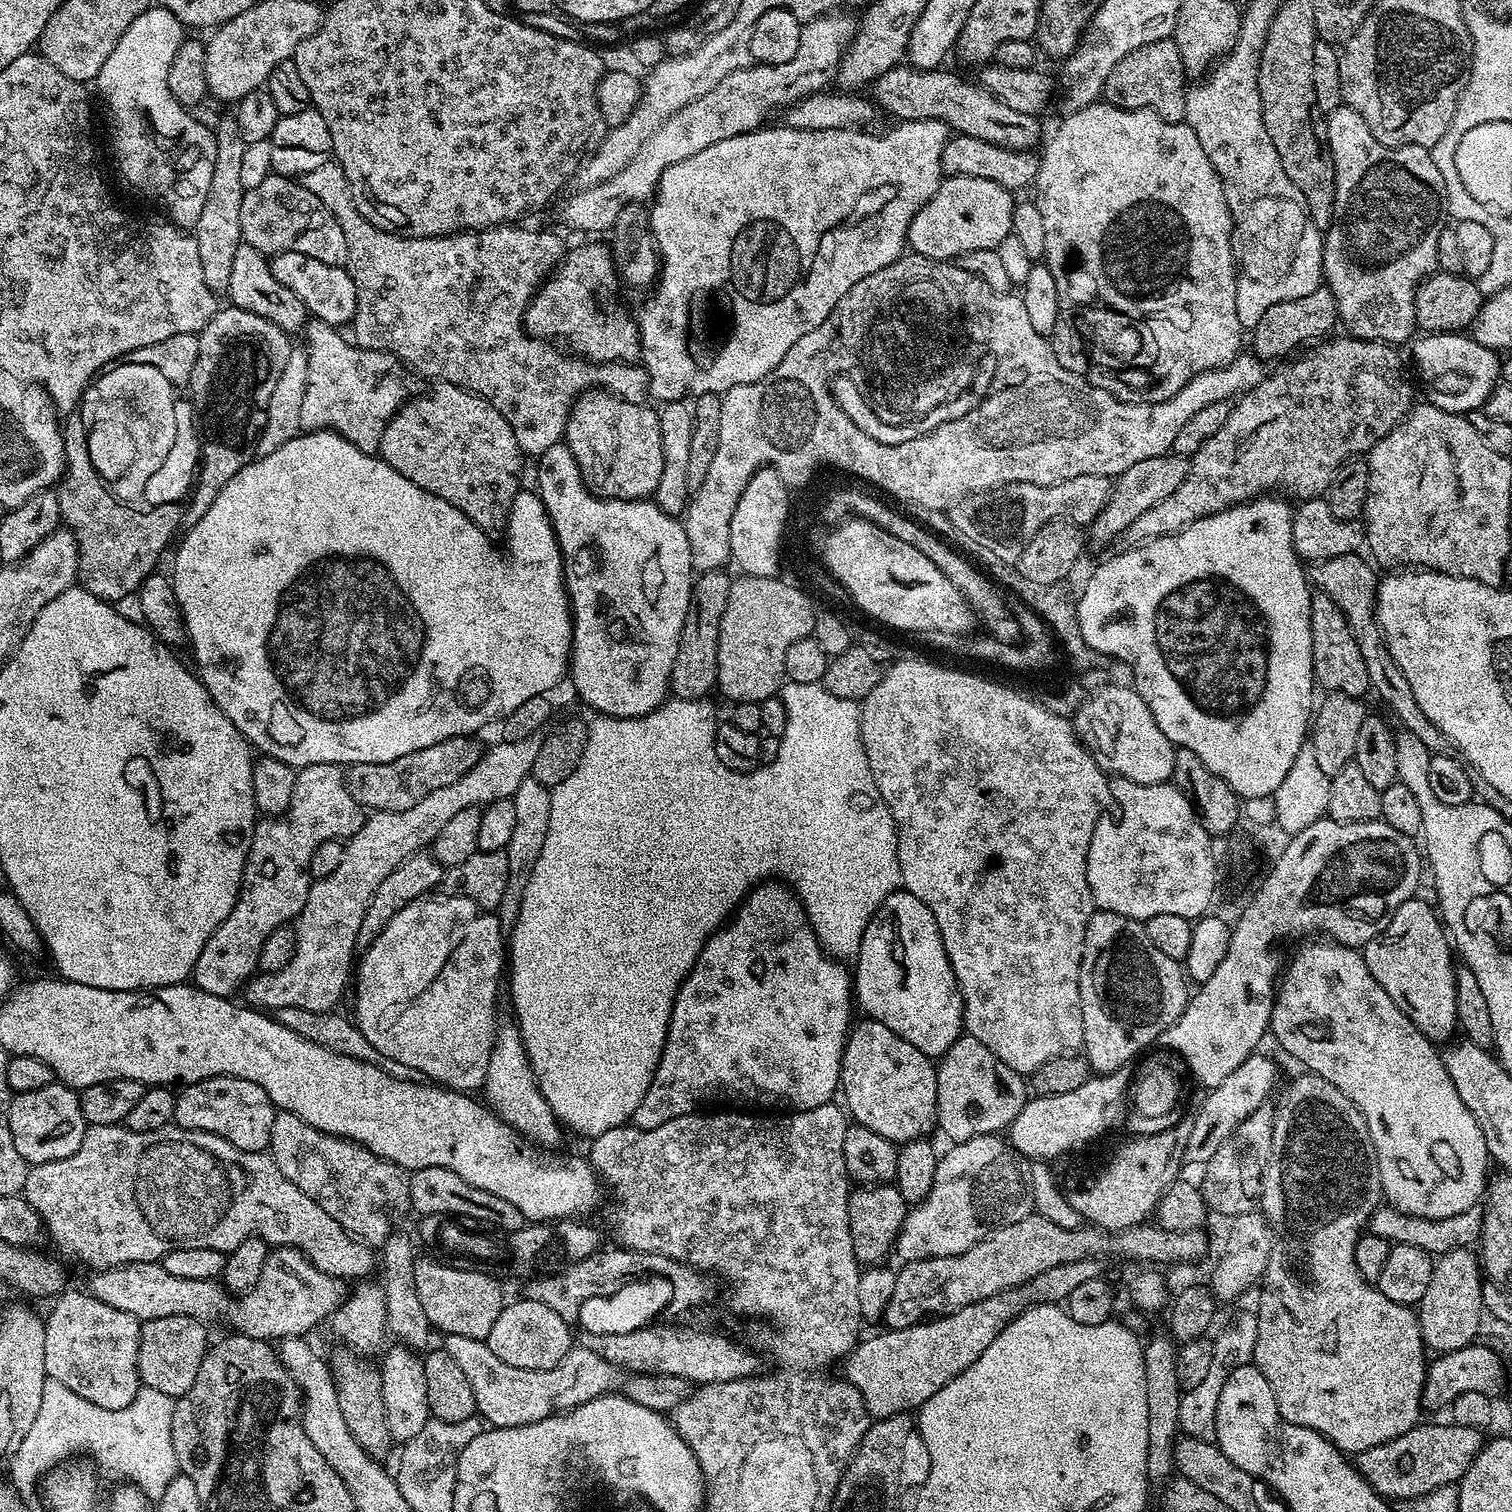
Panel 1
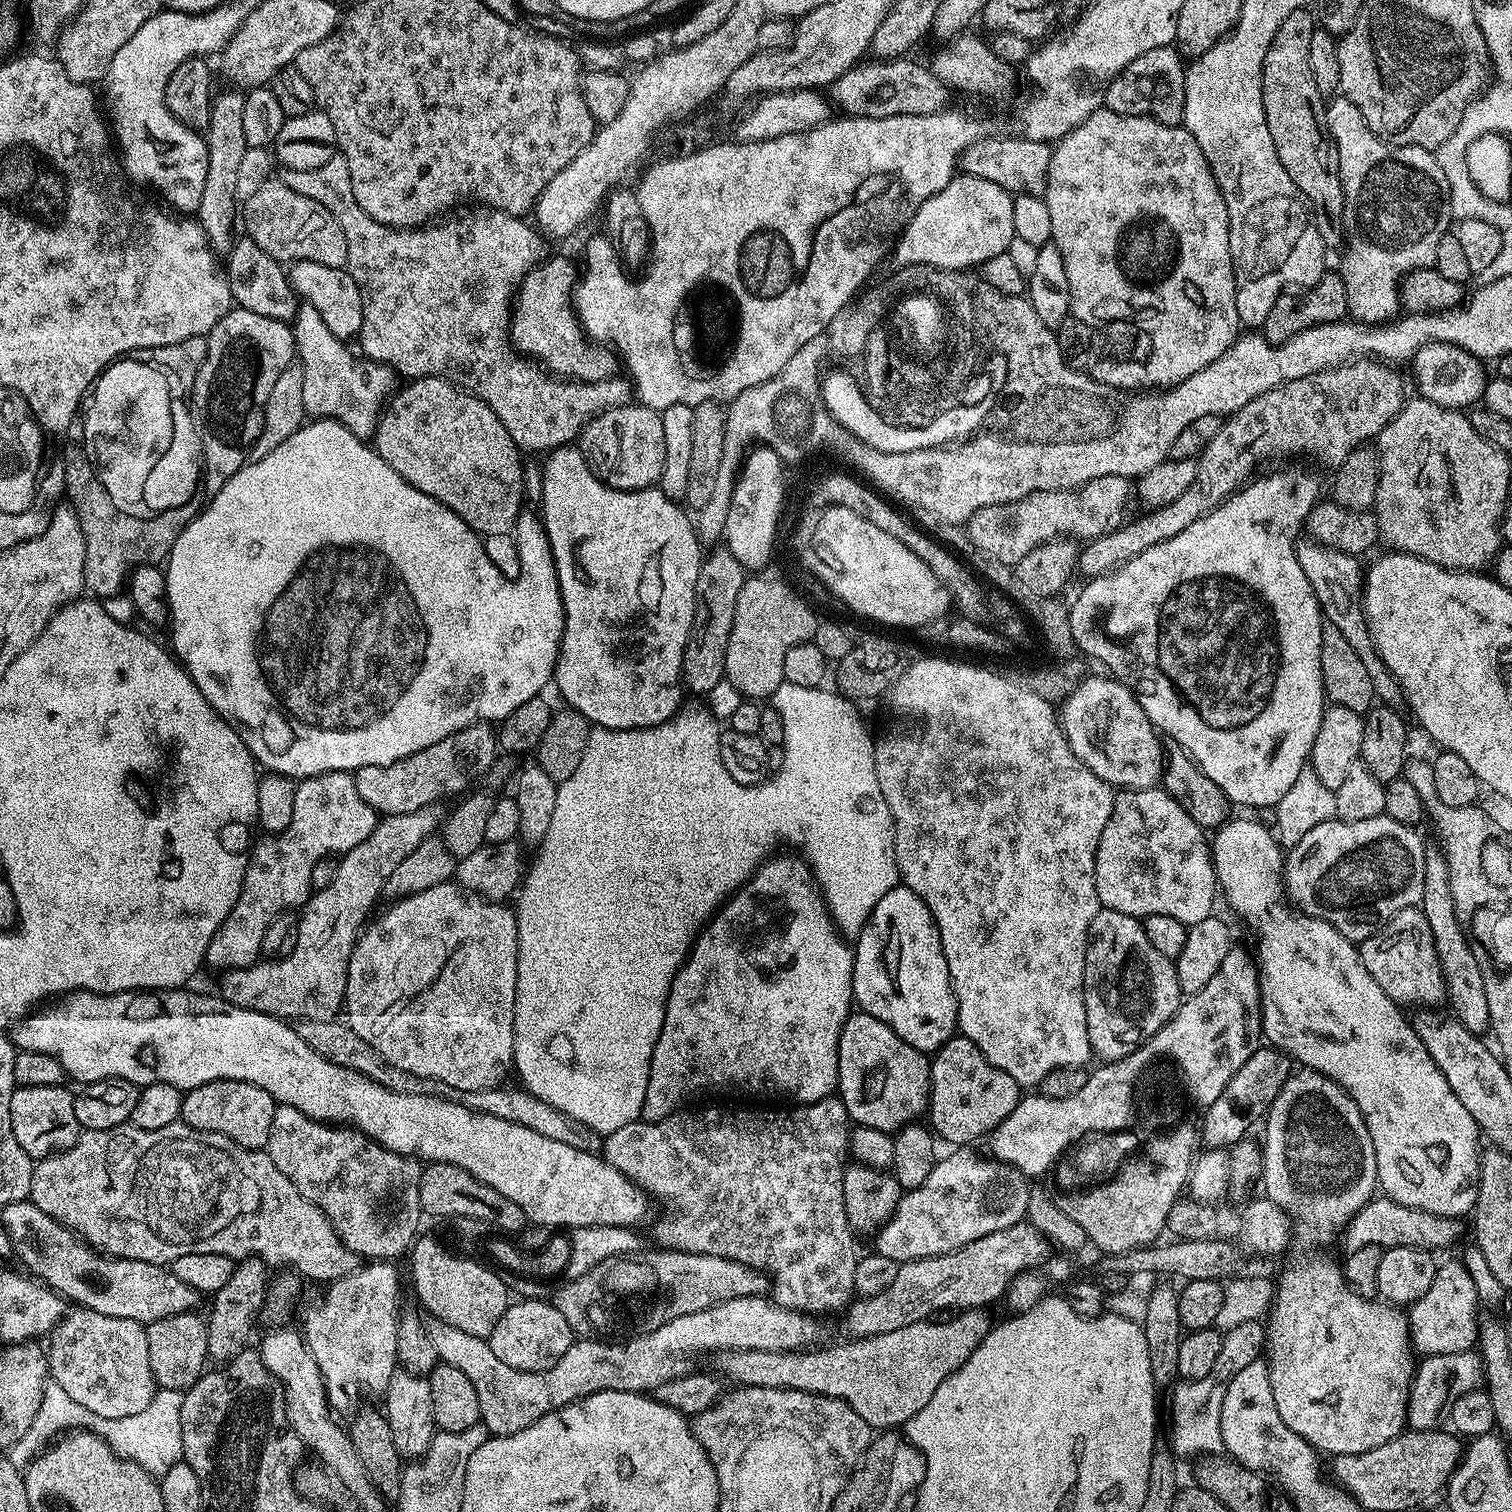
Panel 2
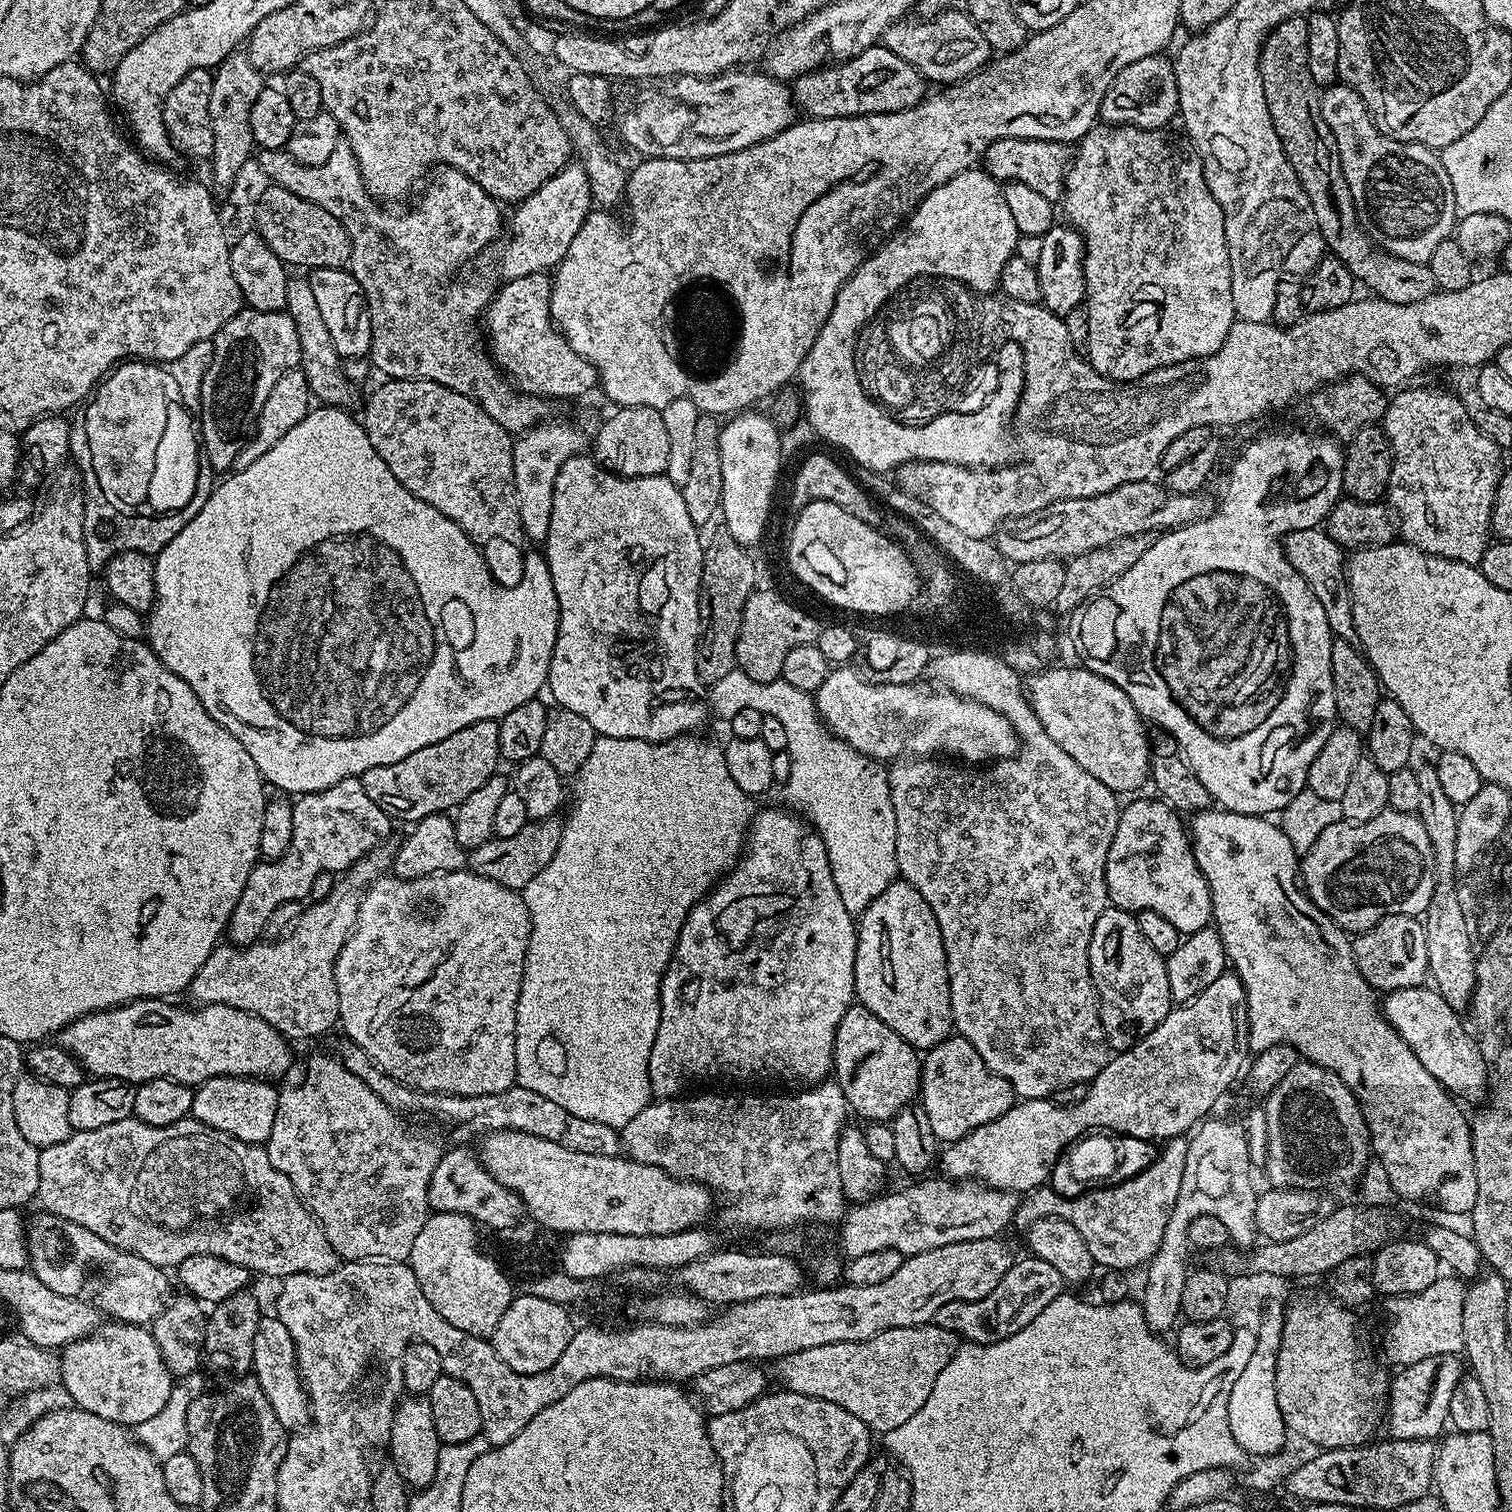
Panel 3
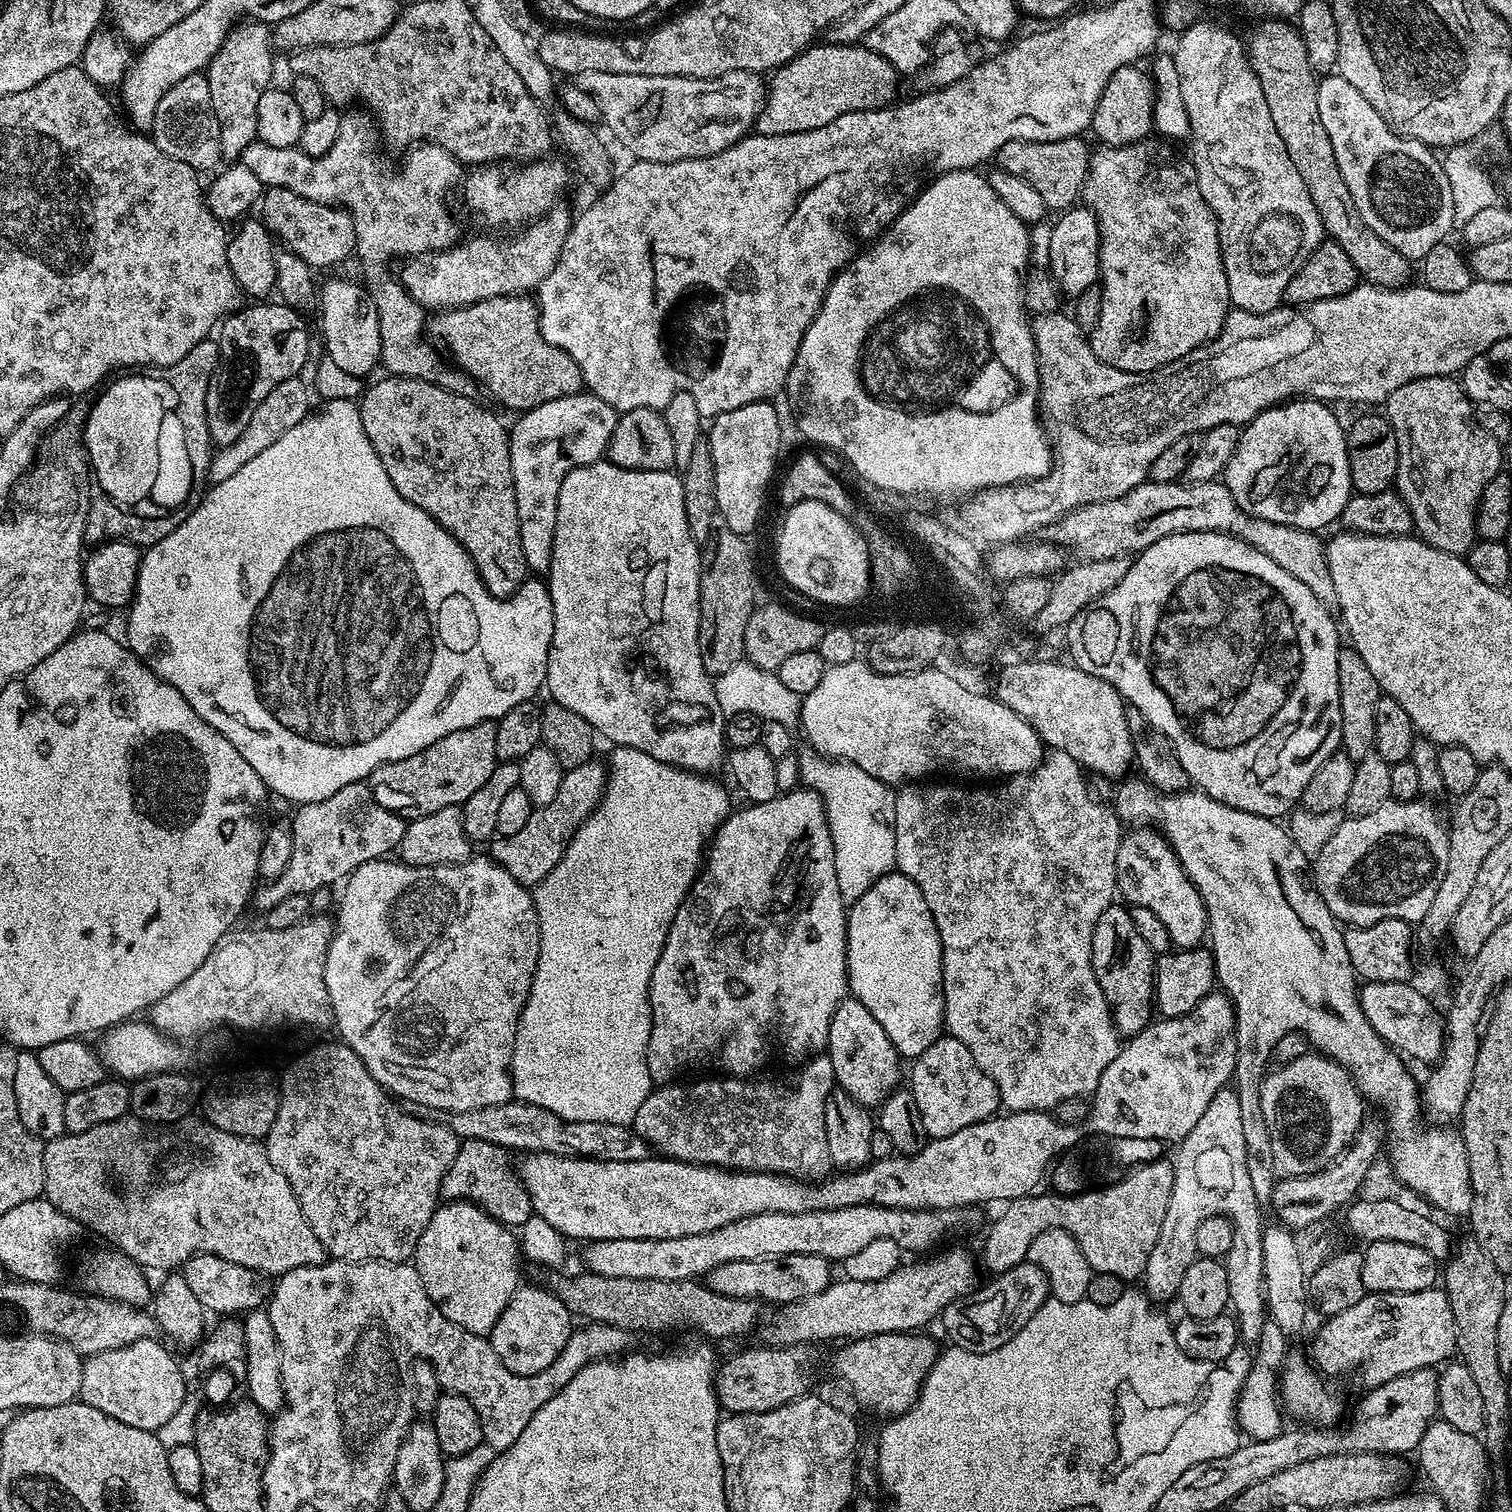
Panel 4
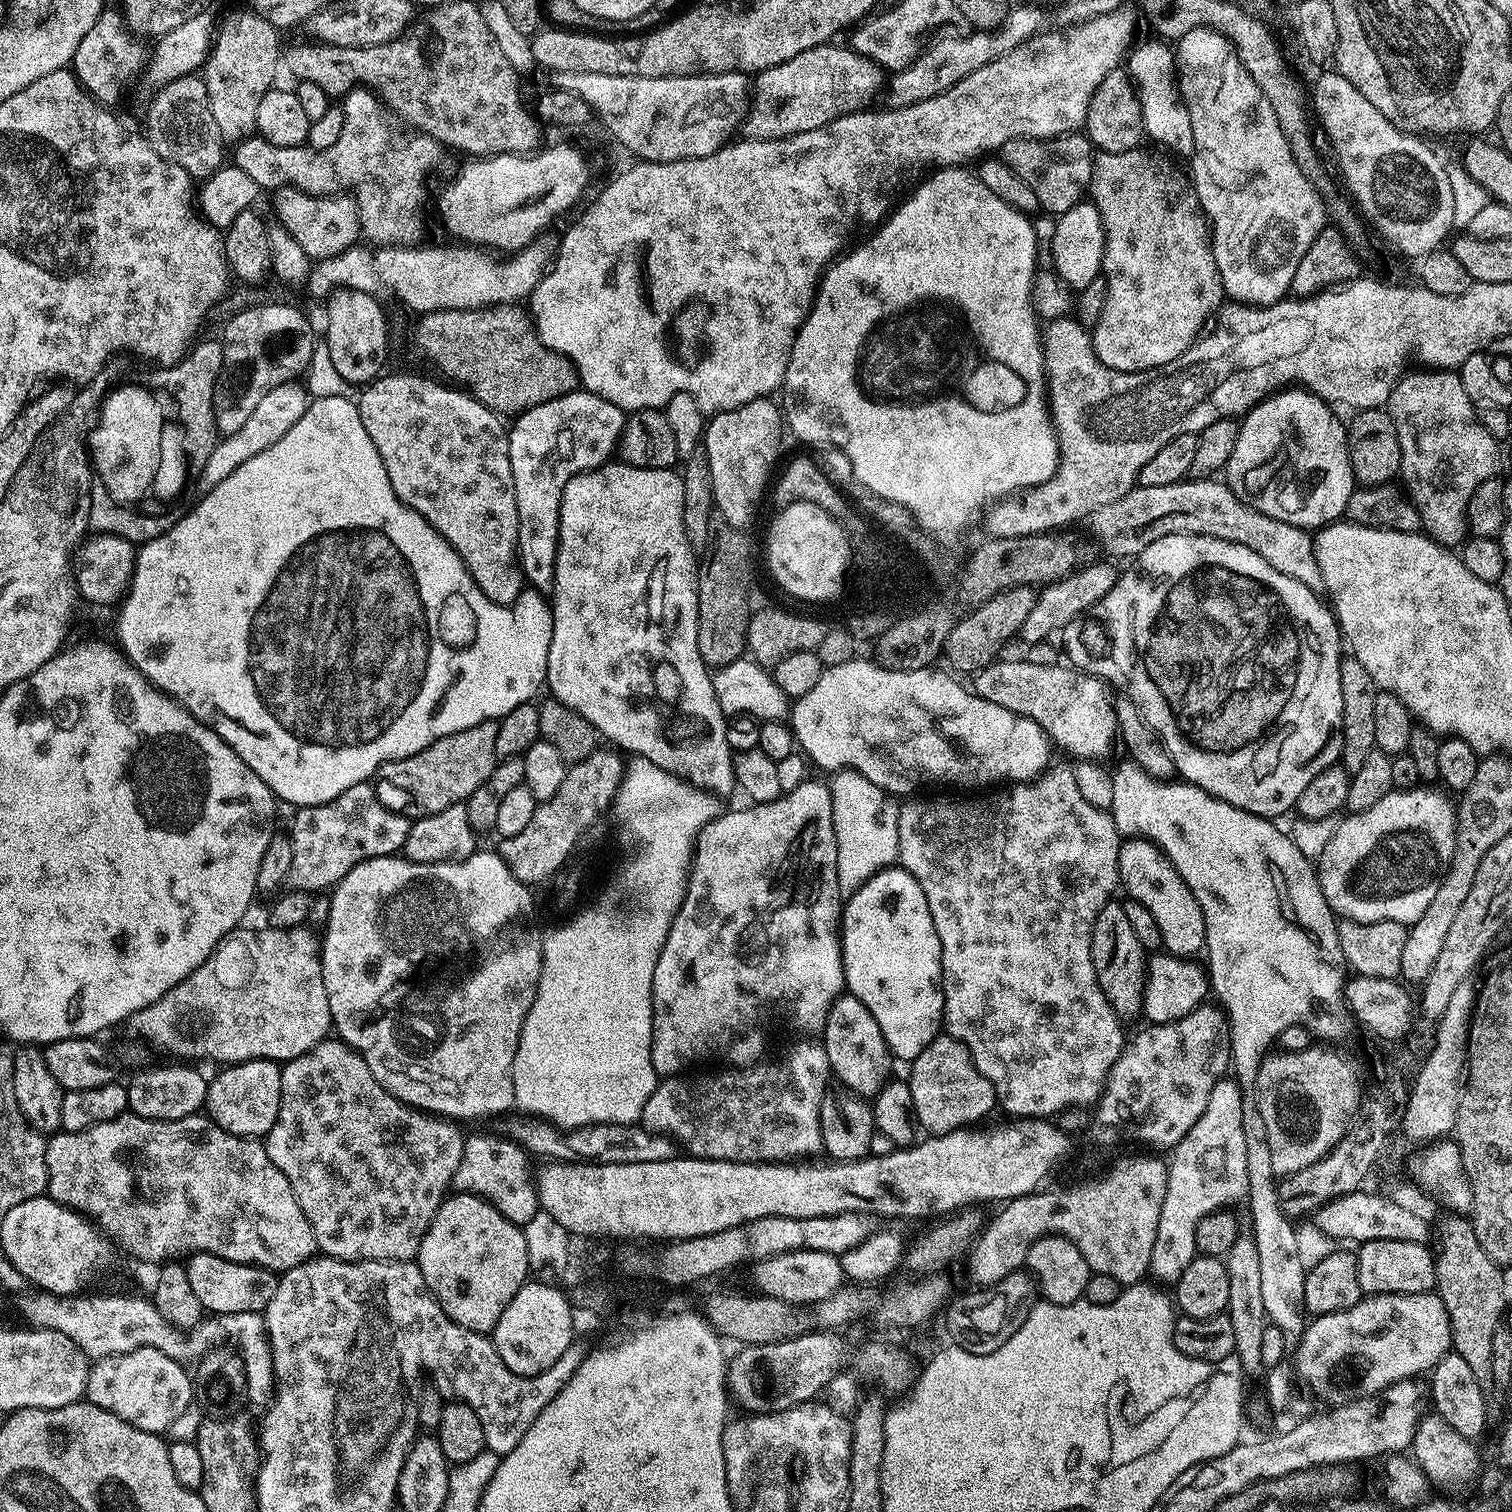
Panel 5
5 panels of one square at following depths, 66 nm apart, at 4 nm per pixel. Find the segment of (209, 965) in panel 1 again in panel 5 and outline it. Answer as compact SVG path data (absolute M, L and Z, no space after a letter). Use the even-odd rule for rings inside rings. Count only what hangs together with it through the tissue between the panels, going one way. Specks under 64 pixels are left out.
M368 782L350 786L350 790L342 790L342 794L330 802L300 806L295 812L290 831L294 862L290 862L288 879L293 889L309 894L320 894L331 889L349 870L364 860L375 856L397 855L403 849L410 827L409 817L382 806L375 787Z

